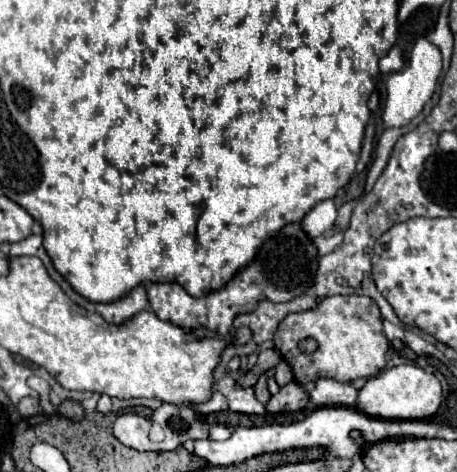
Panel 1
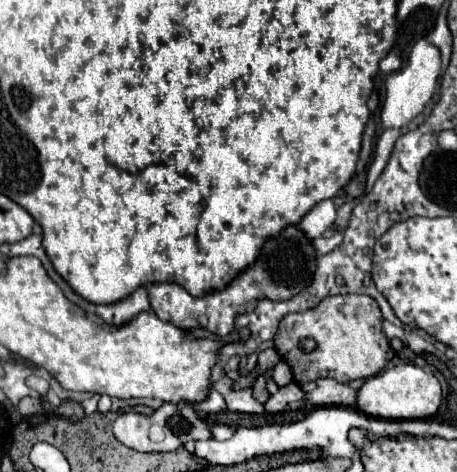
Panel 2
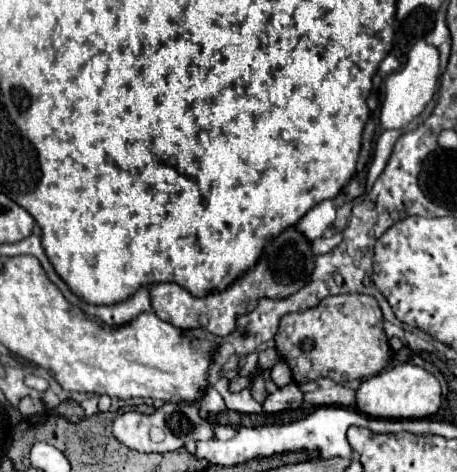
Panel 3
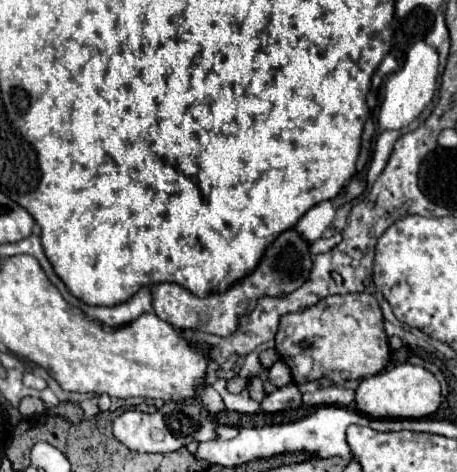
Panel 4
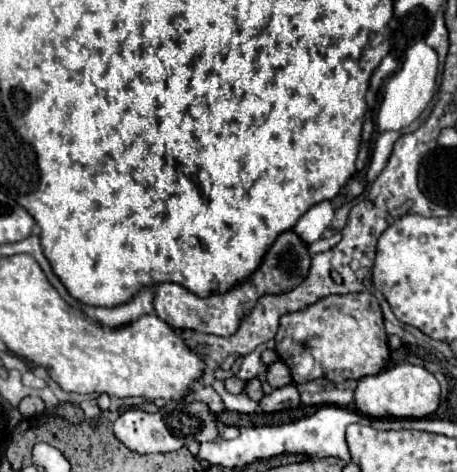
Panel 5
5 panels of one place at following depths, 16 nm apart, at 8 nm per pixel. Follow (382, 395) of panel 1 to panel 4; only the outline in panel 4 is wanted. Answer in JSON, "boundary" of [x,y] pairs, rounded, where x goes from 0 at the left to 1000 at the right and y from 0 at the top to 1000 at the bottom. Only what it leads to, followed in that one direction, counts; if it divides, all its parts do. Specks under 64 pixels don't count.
{"boundary":[[[880,767],[832,792],[792,801],[775,852],[779,864],[810,886],[932,886],[963,860],[963,814],[932,780]]]}

